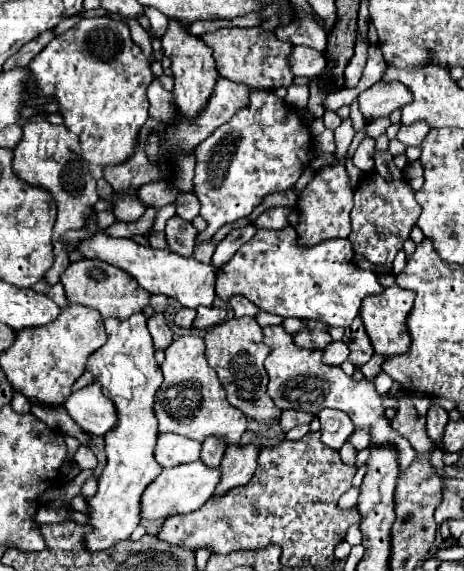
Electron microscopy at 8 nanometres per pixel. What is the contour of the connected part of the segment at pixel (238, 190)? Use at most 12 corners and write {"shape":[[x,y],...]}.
{"shape":[[252,89],[194,149],[211,239],[290,189],[314,139],[298,111]]}

